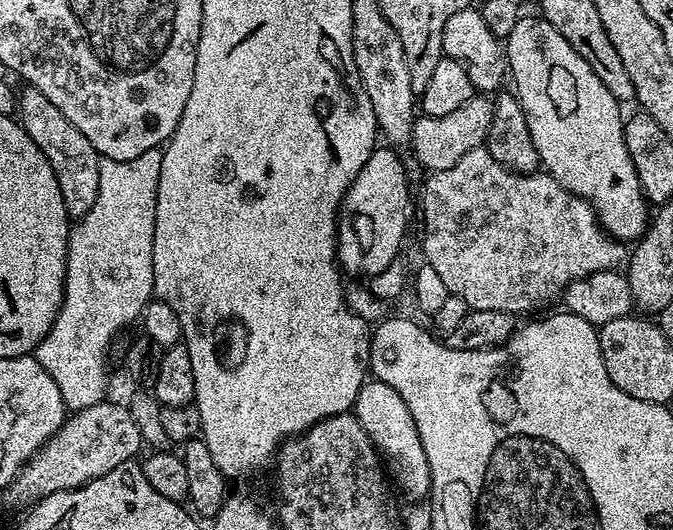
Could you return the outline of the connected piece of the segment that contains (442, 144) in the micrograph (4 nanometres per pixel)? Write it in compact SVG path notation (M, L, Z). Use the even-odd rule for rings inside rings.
M473 94L458 110L445 116L421 115L416 121L412 131L412 143L410 145L415 159L419 160L421 169L429 173L450 170L462 154L481 147L487 141L490 122L492 121L493 101L484 94Z

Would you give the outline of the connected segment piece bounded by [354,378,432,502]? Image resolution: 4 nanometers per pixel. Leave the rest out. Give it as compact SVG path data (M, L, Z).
M375 378L365 379L356 399L354 415L358 422L362 422L362 430L366 430L372 445L380 453L387 475L394 481L395 487L397 484L412 502L423 501L432 490L430 462L426 462L426 450L422 450L418 426L402 394L398 394L394 386L386 386L386 382Z

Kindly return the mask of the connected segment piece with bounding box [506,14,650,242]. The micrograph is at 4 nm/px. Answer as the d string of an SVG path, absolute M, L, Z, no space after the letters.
M521 15L520 21L516 23L514 30L510 30L510 34L506 38L506 55L510 80L516 83L514 95L520 101L522 110L526 114L526 126L530 126L530 138L534 138L534 150L538 150L543 171L553 176L566 190L570 190L574 195L580 196L585 200L596 211L596 219L600 221L604 231L609 236L619 238L624 242L629 242L628 240L632 239L632 241L635 241L645 231L646 217L649 215L650 205L640 185L638 174L634 170L634 162L630 158L630 150L626 150L626 138L624 137L625 117L623 115L620 116L621 101L616 100L614 94L610 94L610 90L606 90L606 86L602 86L602 78L598 78L598 74L594 74L594 70L590 70L590 62L586 62L586 58L582 58L582 54L578 54L578 50L574 50L574 46L570 46L570 42L566 42L566 38L562 38L562 34L558 34L558 30L554 30L554 26L550 26L550 22L546 22L539 15Z

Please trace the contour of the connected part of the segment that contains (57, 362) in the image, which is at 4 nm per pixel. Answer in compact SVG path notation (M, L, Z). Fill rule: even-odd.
M160 148L146 150L146 154L138 154L138 158L133 160L105 160L101 159L98 166L98 198L94 198L94 206L90 206L90 214L79 217L71 225L68 234L68 261L66 262L66 274L64 275L64 301L60 307L60 312L56 315L54 326L42 338L42 342L35 350L35 358L54 378L58 385L58 391L62 394L62 402L65 409L77 412L86 410L86 406L105 403L108 392L108 351L112 348L112 339L131 322L132 316L139 317L147 308L149 301L153 299L154 293L154 222L156 221L156 195L158 194L158 178L162 174L163 151Z

